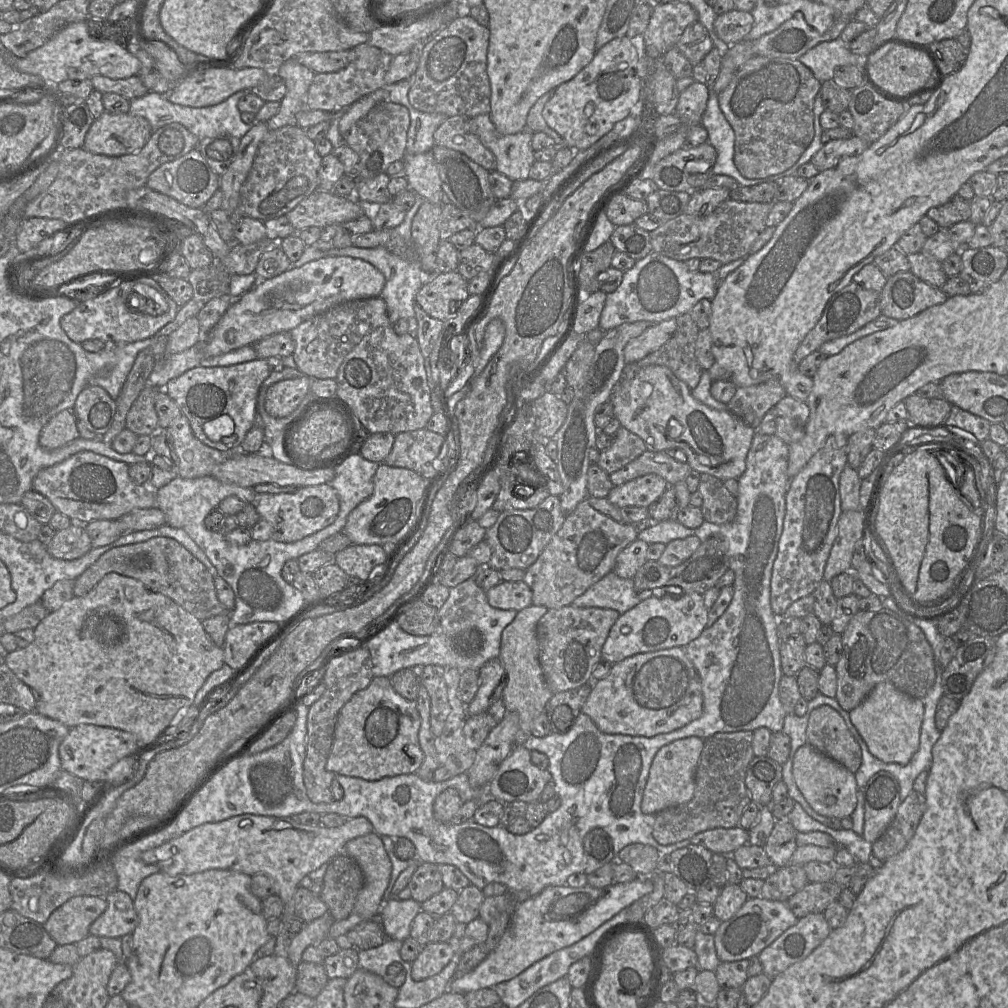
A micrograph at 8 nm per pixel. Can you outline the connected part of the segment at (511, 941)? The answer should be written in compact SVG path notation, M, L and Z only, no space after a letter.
M640 877L603 888L573 888L566 884L546 887L538 895L516 903L510 924L496 947L472 971L455 977L448 990L466 994L508 981L551 953L578 942L652 890L652 882Z

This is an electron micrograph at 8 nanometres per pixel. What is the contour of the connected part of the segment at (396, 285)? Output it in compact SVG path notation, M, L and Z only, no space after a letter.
M318 240L313 246L305 246L304 252L299 260L293 263L294 267L300 267L310 261L325 257L348 256L362 259L377 268L385 277L385 286L380 297L385 301L387 313L391 324L399 319L409 319L415 317L414 305L415 297L425 282L423 272L418 259L404 259L392 254L386 248L359 248L349 246L346 248L335 248L331 242Z

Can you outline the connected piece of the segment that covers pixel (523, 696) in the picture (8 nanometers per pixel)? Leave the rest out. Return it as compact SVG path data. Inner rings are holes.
M531 605L518 611L514 620L503 629L501 635L499 659L507 674L507 683L502 693L502 700L508 712L516 712L519 716L519 730L516 734L516 745L523 745L525 740L531 735L531 726L534 718L544 711L546 703L553 695L553 692L547 686L538 659L537 624L547 611L548 608L545 606L536 605Z

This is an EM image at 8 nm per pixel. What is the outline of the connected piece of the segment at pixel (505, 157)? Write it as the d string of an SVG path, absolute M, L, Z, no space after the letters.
M490 114L469 119L470 129L496 158L496 171L513 182L529 178L530 168L536 161L531 139L534 132L524 130L517 134L503 135L497 131Z

